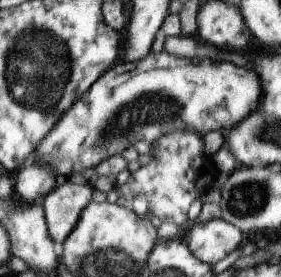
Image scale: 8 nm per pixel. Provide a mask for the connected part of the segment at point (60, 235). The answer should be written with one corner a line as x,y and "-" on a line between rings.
64,180
43,199
41,205
46,225
58,253
61,244
77,226
83,209
92,201
93,190
94,187
89,184
82,186

